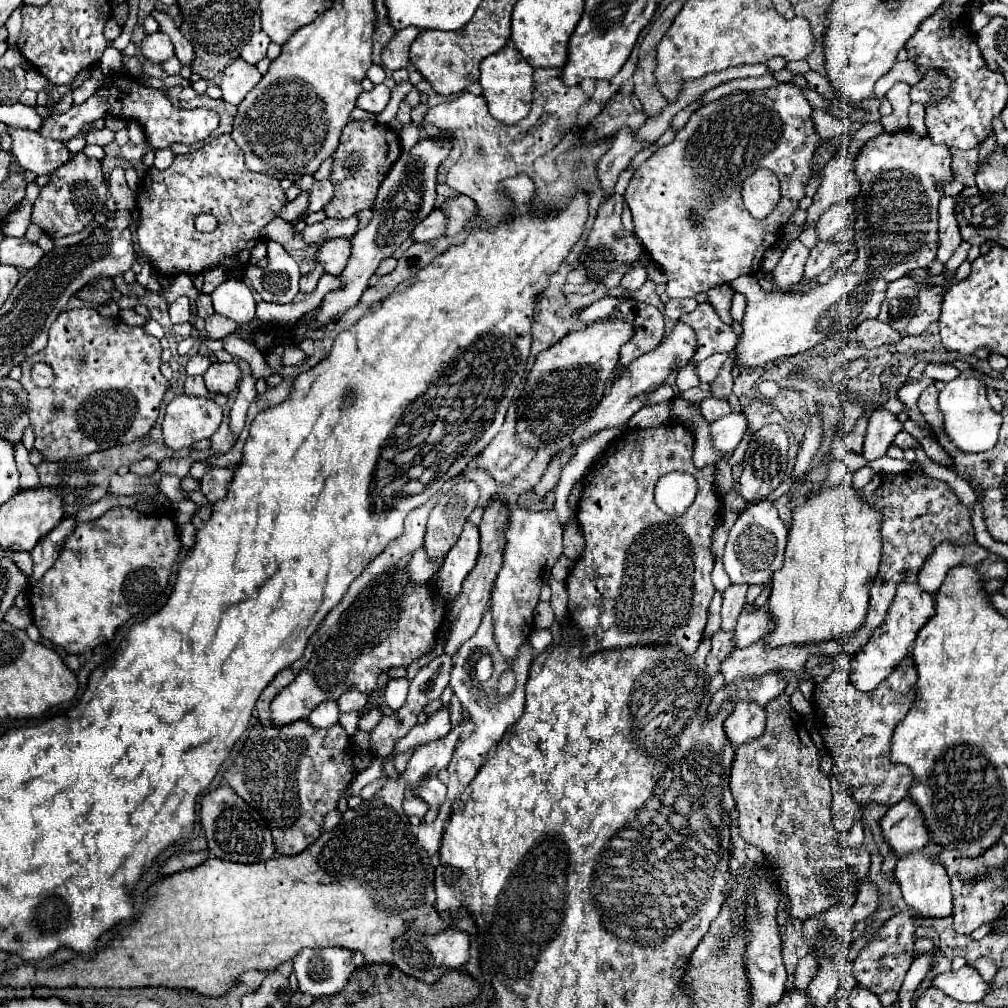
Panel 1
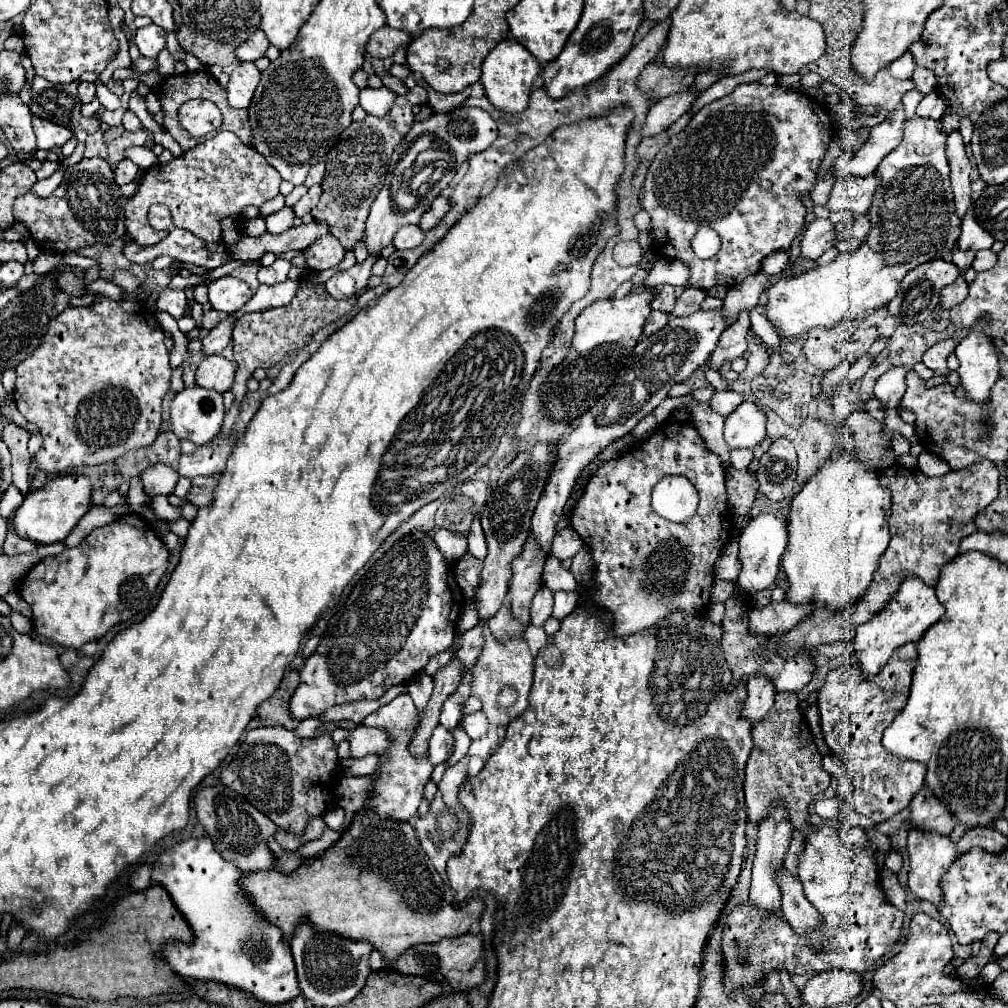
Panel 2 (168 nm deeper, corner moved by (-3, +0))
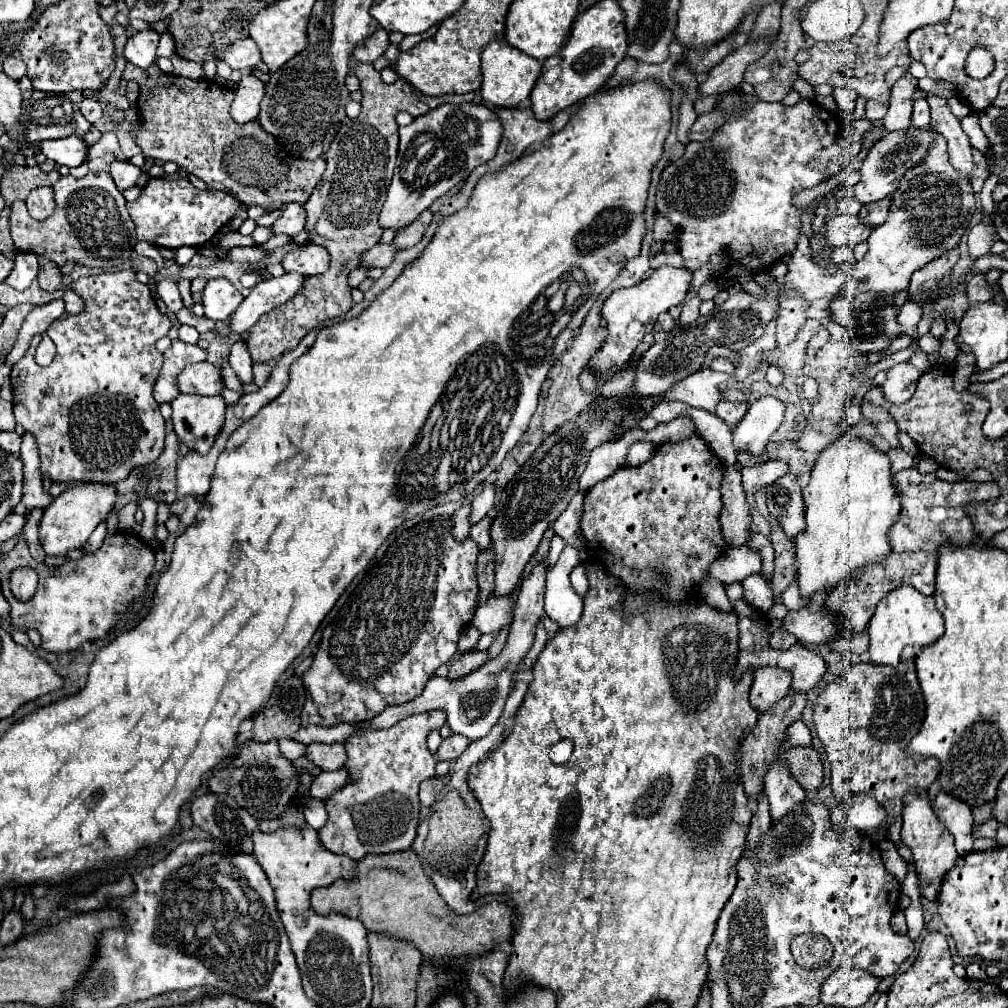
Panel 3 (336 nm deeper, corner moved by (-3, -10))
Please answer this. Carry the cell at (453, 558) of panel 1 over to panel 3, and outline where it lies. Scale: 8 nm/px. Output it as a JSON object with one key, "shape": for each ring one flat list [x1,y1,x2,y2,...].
{"shape":[[483,517,479,523,471,527,471,539,479,545,479,549,487,549,491,545,491,535,489,535,491,521,493,521,491,517]]}

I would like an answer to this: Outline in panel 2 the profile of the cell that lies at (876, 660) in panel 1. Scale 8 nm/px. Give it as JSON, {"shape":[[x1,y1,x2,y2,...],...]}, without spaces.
{"shape":[[917,577,905,579,901,583,899,591,895,593,895,597,885,607,885,611,881,611,875,619,871,619,869,623,865,623,857,629,855,649,857,649,857,659,863,669,865,679,875,677,881,671,881,667,889,661,889,657,893,655,893,651,897,647,901,647,905,643,917,643,921,639,921,635,943,617,943,611,945,611,945,607,939,603,933,587,927,587]]}

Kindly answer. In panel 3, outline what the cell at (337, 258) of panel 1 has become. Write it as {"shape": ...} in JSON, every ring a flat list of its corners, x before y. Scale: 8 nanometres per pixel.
{"shape":[[305,243,305,245,299,245,299,247,291,249,289,253,285,253,281,265,285,271,297,271,305,277,321,275,329,269,329,253,321,245]]}

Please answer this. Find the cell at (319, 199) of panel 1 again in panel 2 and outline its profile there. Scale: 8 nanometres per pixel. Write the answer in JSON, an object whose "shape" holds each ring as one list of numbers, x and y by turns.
{"shape":[[313,185,307,195,303,195,295,205,293,205,293,211,297,217,303,217,305,213,309,213,317,203,319,203,319,197,321,197,321,185]]}

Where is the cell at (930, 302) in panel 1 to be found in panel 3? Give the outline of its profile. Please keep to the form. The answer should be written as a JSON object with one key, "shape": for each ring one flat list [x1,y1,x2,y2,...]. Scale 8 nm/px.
{"shape":[[975,275,967,285,967,297,969,297,971,305,981,303,981,301,989,301,995,293,1001,293,1001,287,999,287,999,283,989,285,987,275]]}

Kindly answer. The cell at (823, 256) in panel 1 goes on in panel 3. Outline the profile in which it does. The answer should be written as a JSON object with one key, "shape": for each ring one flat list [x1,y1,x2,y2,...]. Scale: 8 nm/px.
{"shape":[[891,197,883,199,883,201,875,201,875,205,863,205,859,211,859,217,865,223,869,223,871,227,877,227,887,219,889,209,891,209]]}

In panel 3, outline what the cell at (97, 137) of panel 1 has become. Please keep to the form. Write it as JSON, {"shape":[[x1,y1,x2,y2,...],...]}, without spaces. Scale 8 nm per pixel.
{"shape":[[71,91,61,95,61,99,27,99,23,101,23,125,27,129,27,141,37,143,45,139,59,139,59,137,69,137,69,135,79,135,83,137,91,123,79,113,79,103,83,101,81,91]]}

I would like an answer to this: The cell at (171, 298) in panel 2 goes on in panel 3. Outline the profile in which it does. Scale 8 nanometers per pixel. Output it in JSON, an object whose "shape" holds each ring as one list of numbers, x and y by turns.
{"shape":[[167,277,165,279,159,279,157,293,159,293,159,297,163,299,163,303,167,305,169,311,177,313,183,307,183,299,181,299,179,289,177,289,177,283,173,279,167,279]]}

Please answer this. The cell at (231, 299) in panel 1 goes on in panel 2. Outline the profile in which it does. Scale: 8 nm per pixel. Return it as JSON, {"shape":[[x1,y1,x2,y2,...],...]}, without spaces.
{"shape":[[231,275,209,283,209,303,217,311,235,313,245,303,249,303,251,297,253,297,253,293,247,287,247,283,243,283,241,279,235,279]]}

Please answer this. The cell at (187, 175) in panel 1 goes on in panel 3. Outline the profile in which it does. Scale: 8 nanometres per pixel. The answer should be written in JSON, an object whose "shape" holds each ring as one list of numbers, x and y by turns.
{"shape":[[149,179,137,201,127,203,131,221,137,225,137,239,157,247,177,249,183,245,201,247,227,225,237,209,247,209,235,197,221,191,199,191,187,179]]}

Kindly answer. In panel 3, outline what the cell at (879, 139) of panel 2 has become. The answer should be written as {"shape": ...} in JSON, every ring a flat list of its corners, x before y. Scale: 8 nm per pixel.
{"shape":[[905,73,901,79,895,81,889,99,889,111,883,119,883,127,887,131,903,131,911,125,913,113,913,93,919,89,917,79]]}

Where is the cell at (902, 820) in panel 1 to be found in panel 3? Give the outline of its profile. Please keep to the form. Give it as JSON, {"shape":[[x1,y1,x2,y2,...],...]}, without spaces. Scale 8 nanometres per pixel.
{"shape":[[939,793,933,801,937,817,947,825,947,829,955,837,955,849,959,855,973,851,973,809,969,805,963,805,963,801,951,799,947,793]]}

